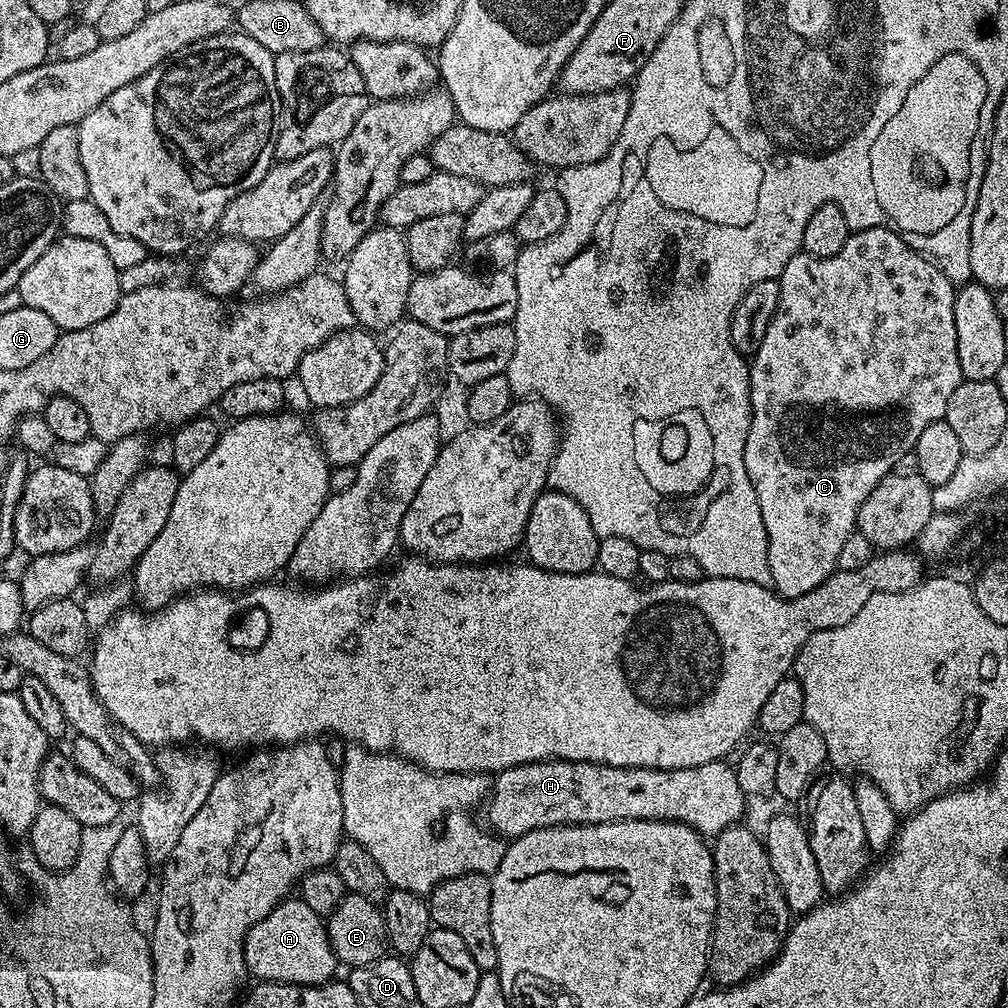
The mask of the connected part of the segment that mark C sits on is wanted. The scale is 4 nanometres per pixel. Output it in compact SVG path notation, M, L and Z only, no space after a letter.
M867 228L861 232L852 232L849 235L846 246L842 246L842 250L838 250L838 254L834 254L830 258L814 258L807 254L801 254L790 258L790 262L786 262L786 270L782 270L779 276L780 297L778 298L778 310L774 310L774 318L770 318L770 326L766 326L766 338L762 338L762 346L758 346L756 355L751 357L750 367L748 369L748 377L750 378L750 402L752 403L752 421L750 422L750 430L746 434L746 450L744 451L744 461L746 462L746 474L750 474L750 482L754 486L754 494L758 494L758 506L762 510L762 522L766 526L766 538L768 539L768 561L770 562L770 574L772 575L772 584L775 591L779 592L785 600L793 600L817 588L825 578L831 576L837 571L837 562L841 553L842 546L846 540L850 538L852 533L856 532L856 515L862 506L862 502L866 502L866 498L870 498L870 490L874 490L874 486L878 486L878 482L882 482L884 476L889 475L897 467L896 464L900 460L900 456L904 456L913 451L918 442L918 434L922 434L922 430L926 430L926 426L930 426L930 422L938 422L945 419L947 414L947 402L954 390L958 389L962 377L960 367L958 366L958 338L954 330L954 302L956 301L956 288L946 278L946 274L942 274L942 270L937 264L932 263L928 257L915 252L906 242L902 242L902 238L897 232L891 232L889 228Z

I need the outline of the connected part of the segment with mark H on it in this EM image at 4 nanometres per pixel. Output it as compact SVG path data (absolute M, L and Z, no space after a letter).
M539 760L529 764L519 764L513 768L495 773L490 784L490 795L486 800L486 808L488 804L488 821L486 821L486 824L493 833L499 834L501 837L515 838L535 828L553 828L563 824L611 824L613 820L673 820L679 824L690 826L705 838L715 838L719 832L726 830L731 824L737 823L741 819L740 815L744 812L744 803L746 803L746 797L738 786L735 767L724 760L706 762L702 766L694 766L686 770L674 770L673 772L663 772L657 768L615 768L605 764L570 762L569 760Z

